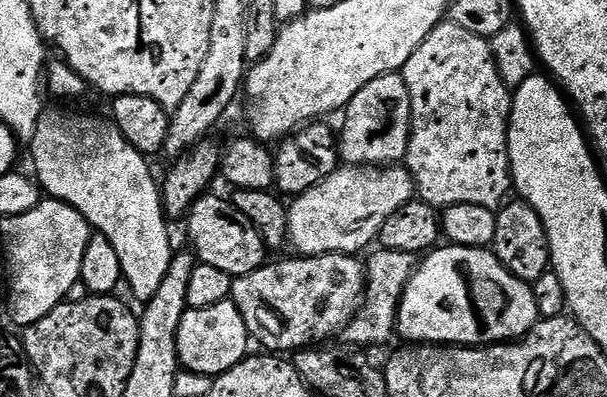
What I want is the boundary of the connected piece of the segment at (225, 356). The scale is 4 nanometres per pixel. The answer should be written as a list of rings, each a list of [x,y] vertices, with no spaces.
[[[230,300],[214,304],[214,308],[188,310],[178,324],[178,356],[180,365],[190,373],[217,375],[225,374],[244,358],[249,357],[250,335],[242,312]]]

